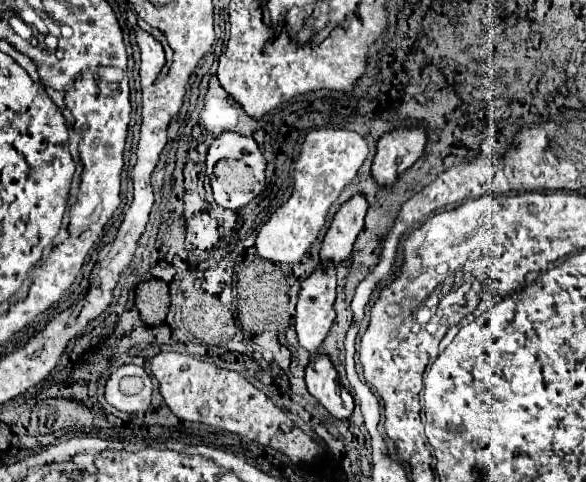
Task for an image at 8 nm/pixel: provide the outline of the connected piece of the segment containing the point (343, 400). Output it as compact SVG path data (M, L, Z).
M315 354L305 368L305 382L311 392L331 416L347 420L353 414L353 396L341 384L339 374L325 354Z

